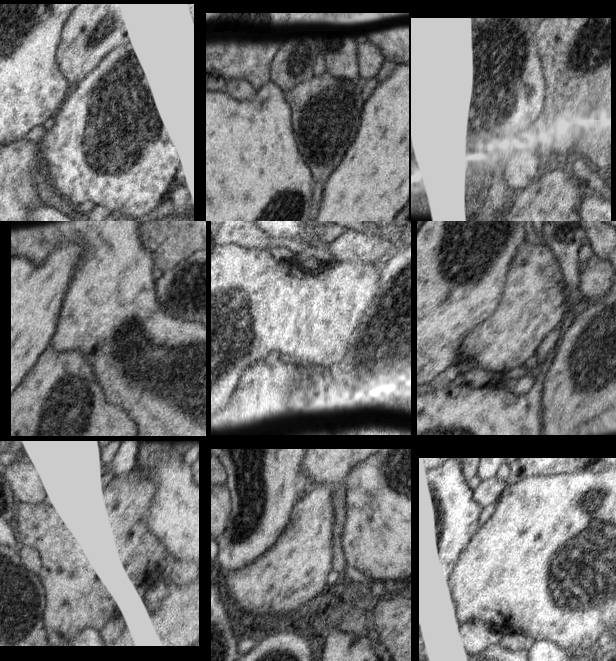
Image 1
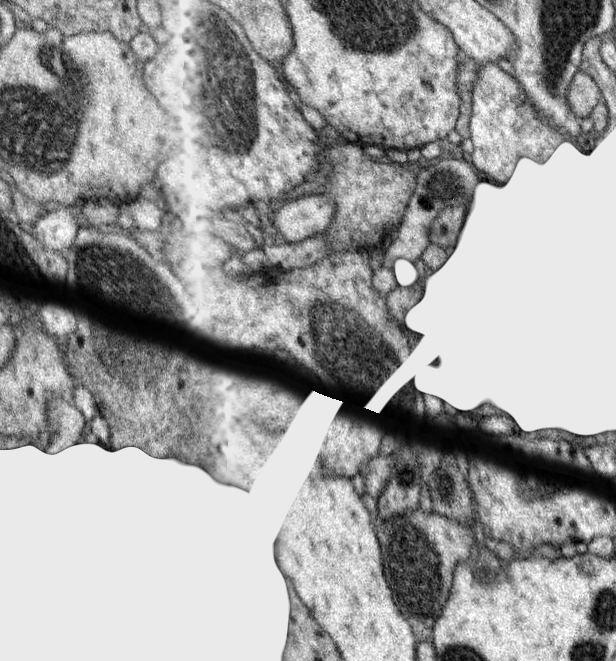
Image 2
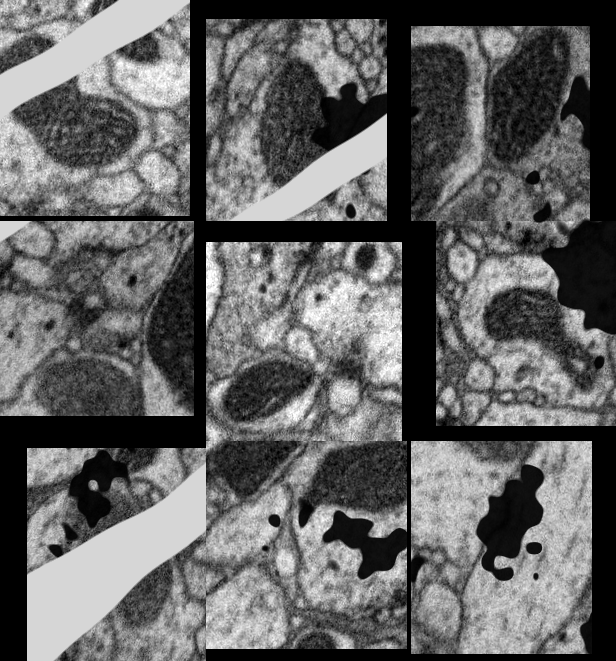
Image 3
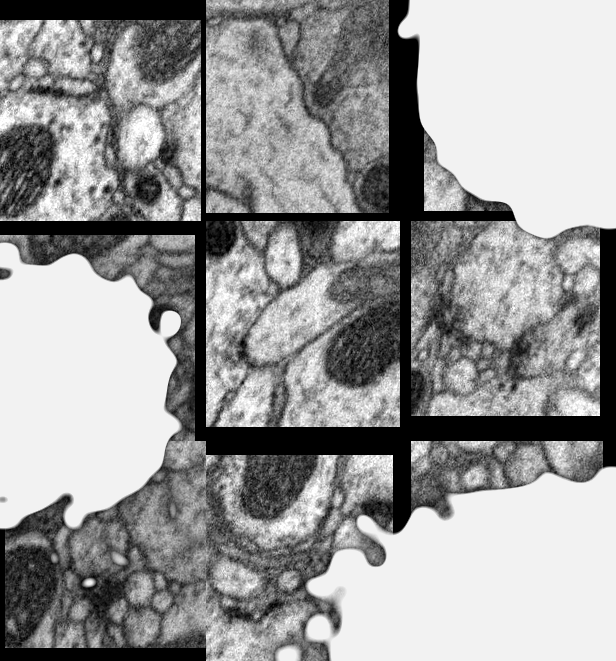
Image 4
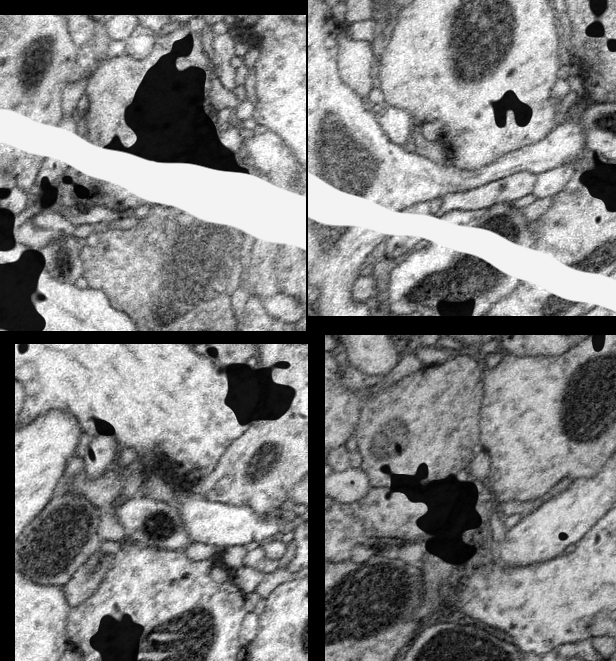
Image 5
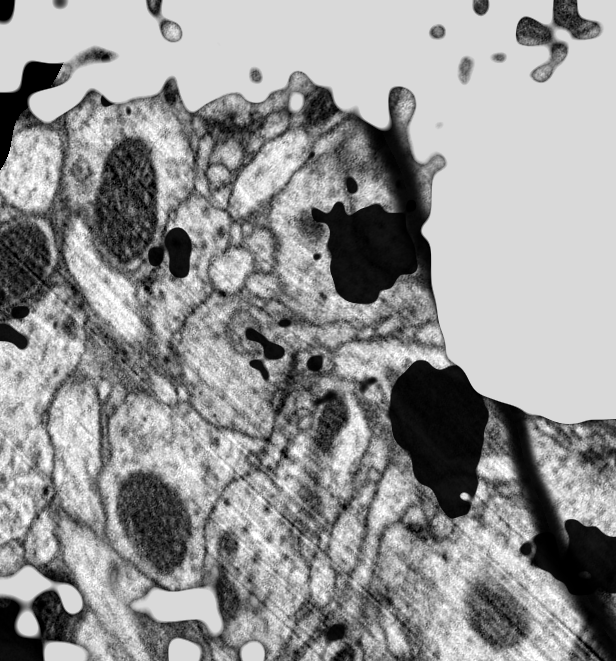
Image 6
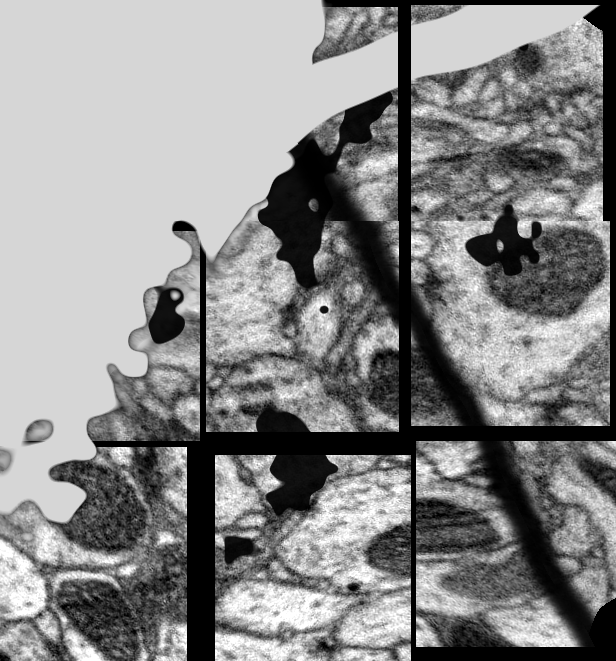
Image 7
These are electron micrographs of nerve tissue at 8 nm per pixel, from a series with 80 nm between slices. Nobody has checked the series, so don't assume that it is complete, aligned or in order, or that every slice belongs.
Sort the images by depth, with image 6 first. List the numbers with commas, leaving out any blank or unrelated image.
6, 5, 7, 4, 1, 2, 3

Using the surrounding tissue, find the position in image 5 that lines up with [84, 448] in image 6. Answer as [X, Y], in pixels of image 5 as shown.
[575, 495]

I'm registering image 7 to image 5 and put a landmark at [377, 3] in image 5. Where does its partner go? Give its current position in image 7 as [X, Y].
[509, 183]

